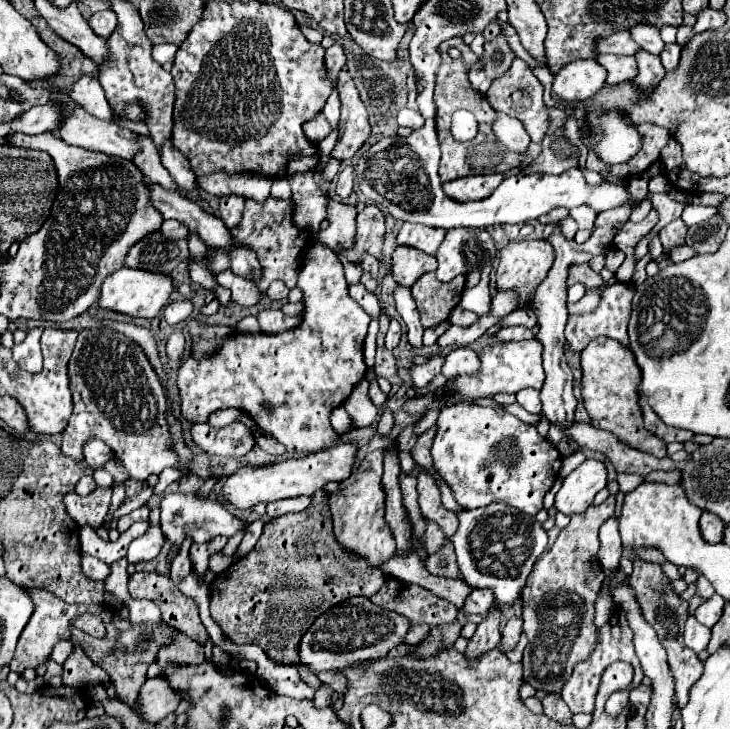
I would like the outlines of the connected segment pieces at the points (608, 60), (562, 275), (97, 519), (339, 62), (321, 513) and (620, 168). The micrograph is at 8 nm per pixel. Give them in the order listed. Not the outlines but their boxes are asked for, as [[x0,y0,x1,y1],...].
[[596,54,638,84],[532,224,622,430],[64,488,112,528],[326,44,346,86],[210,490,382,664],[586,124,670,178]]

